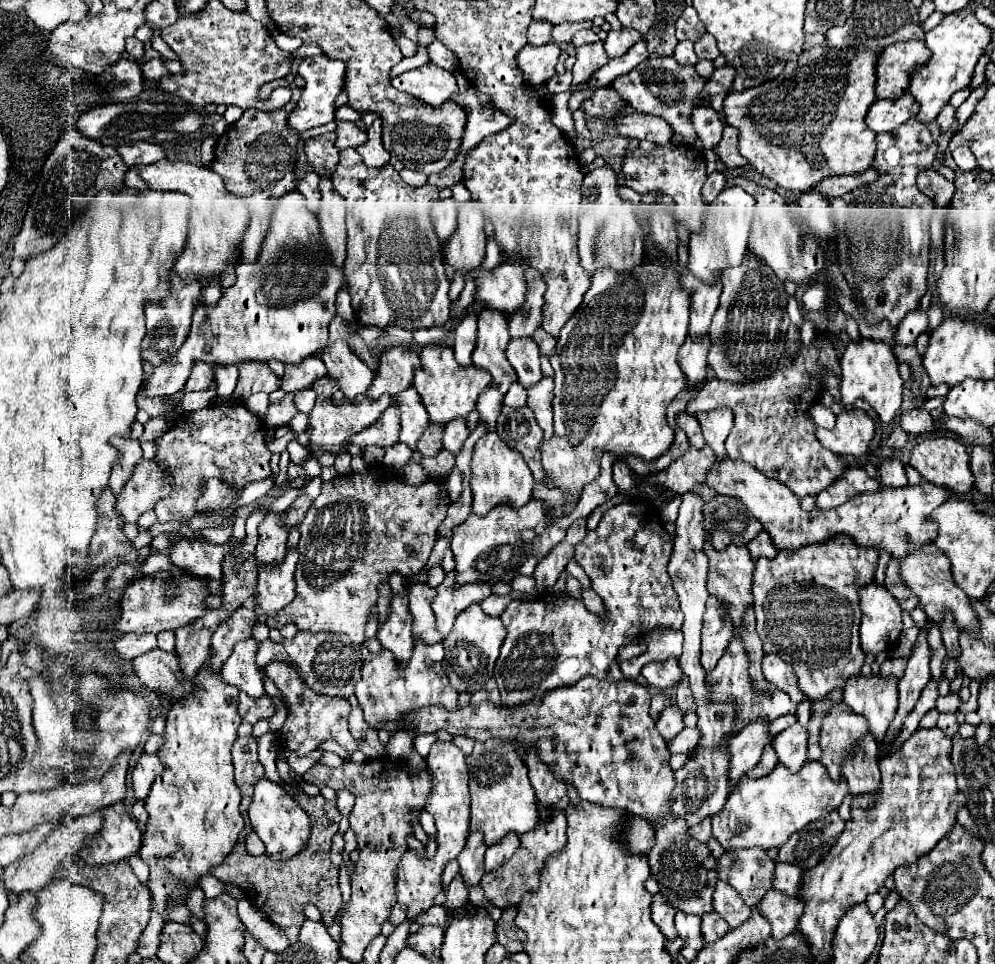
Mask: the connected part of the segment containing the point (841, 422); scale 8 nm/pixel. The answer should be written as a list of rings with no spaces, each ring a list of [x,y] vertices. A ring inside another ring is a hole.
[[[843,410],[837,416],[833,430],[817,428],[815,436],[827,450],[835,454],[861,456],[867,452],[869,442],[875,436],[875,422],[863,410]]]

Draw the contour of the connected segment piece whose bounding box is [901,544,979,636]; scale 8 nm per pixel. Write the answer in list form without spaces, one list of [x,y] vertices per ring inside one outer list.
[[[925,544],[921,550],[903,558],[901,576],[903,576],[905,584],[919,596],[919,606],[923,608],[927,618],[931,618],[937,626],[943,624],[945,610],[949,610],[949,612],[953,612],[953,622],[961,630],[971,632],[973,636],[975,636],[975,632],[979,632],[979,618],[975,616],[975,610],[971,608],[969,596],[957,588],[957,584],[951,576],[951,564],[949,564],[947,556],[943,556],[943,552],[939,552],[933,544]]]

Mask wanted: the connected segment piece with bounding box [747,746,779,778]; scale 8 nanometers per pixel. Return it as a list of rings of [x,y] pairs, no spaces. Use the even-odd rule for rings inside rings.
[[[767,746],[765,748],[765,752],[763,752],[763,756],[761,756],[761,760],[759,760],[759,764],[751,770],[751,772],[747,772],[747,776],[751,776],[751,778],[761,778],[761,776],[767,776],[775,766],[777,766],[777,756],[775,756],[775,750],[771,748],[771,746]]]

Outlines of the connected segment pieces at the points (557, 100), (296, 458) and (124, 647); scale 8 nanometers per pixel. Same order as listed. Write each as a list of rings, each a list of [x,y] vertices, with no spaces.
[[[569,92],[557,94],[553,96],[553,112],[551,112],[551,120],[553,124],[561,130],[561,132],[575,132],[575,120],[573,120],[573,110],[569,108]]]
[[[292,440],[292,441],[294,442],[290,442],[287,448],[290,454],[291,462],[295,464],[305,462],[310,456],[307,447],[300,445],[296,440]]]
[[[129,632],[127,636],[121,636],[115,642],[115,650],[125,660],[127,658],[137,658],[143,652],[149,652],[155,646],[157,646],[157,634],[135,634],[135,632]]]

